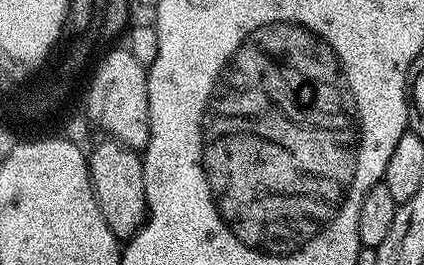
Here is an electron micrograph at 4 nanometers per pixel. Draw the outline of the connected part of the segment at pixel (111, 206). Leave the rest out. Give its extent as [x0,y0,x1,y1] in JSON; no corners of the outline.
[87,140,147,240]

